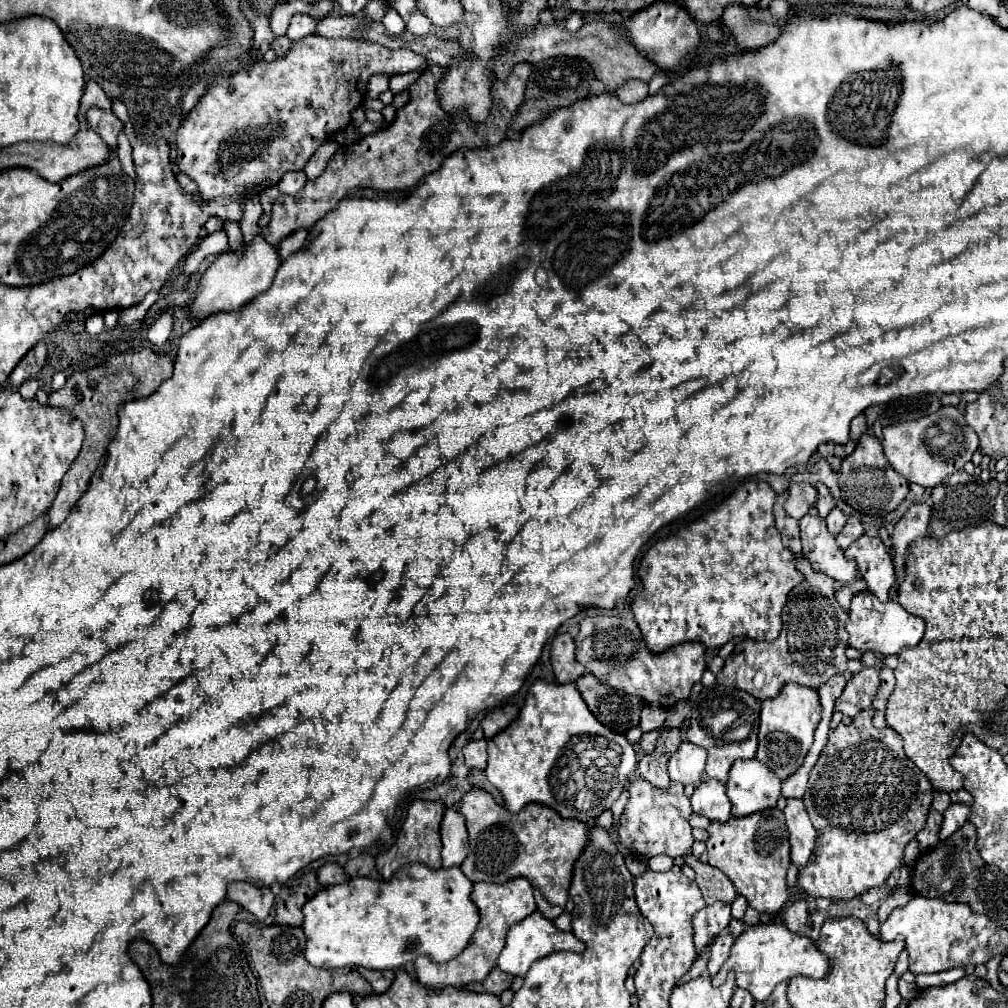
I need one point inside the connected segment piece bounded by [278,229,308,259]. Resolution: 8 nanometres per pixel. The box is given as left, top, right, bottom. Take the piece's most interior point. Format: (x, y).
(292, 243)

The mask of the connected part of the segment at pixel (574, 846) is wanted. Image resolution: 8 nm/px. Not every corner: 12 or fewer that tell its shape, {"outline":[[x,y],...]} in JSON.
{"outline":[[472,789],[470,881],[524,877],[540,913],[566,907],[588,827]]}

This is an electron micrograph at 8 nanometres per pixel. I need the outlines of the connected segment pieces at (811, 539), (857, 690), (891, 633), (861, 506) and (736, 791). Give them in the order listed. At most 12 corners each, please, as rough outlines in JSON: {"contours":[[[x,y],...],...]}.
{"contours":[[[816,507],[800,519],[802,555],[840,583],[856,579]],[[864,667],[852,675],[836,711],[856,717],[872,705],[880,671]],[[862,591],[846,623],[848,647],[898,655],[924,619]],[[860,435],[838,471],[842,499],[882,517],[908,493],[882,453]],[[758,759],[736,761],[732,815],[776,807],[780,779]]]}

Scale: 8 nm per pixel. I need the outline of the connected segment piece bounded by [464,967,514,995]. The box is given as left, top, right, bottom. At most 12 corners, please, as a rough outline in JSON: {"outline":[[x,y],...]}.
{"outline":[[498,967],[482,983],[464,985],[466,991],[494,993],[510,989],[512,975]]}

